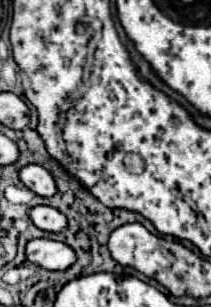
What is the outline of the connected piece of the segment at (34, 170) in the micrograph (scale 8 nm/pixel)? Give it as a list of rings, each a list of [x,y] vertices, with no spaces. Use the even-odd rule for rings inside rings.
[[[25,165],[25,167],[19,171],[19,179],[21,179],[23,185],[27,185],[35,195],[41,195],[41,197],[51,197],[51,195],[55,195],[55,191],[57,191],[51,173],[49,173],[47,169],[43,169],[41,165]]]

